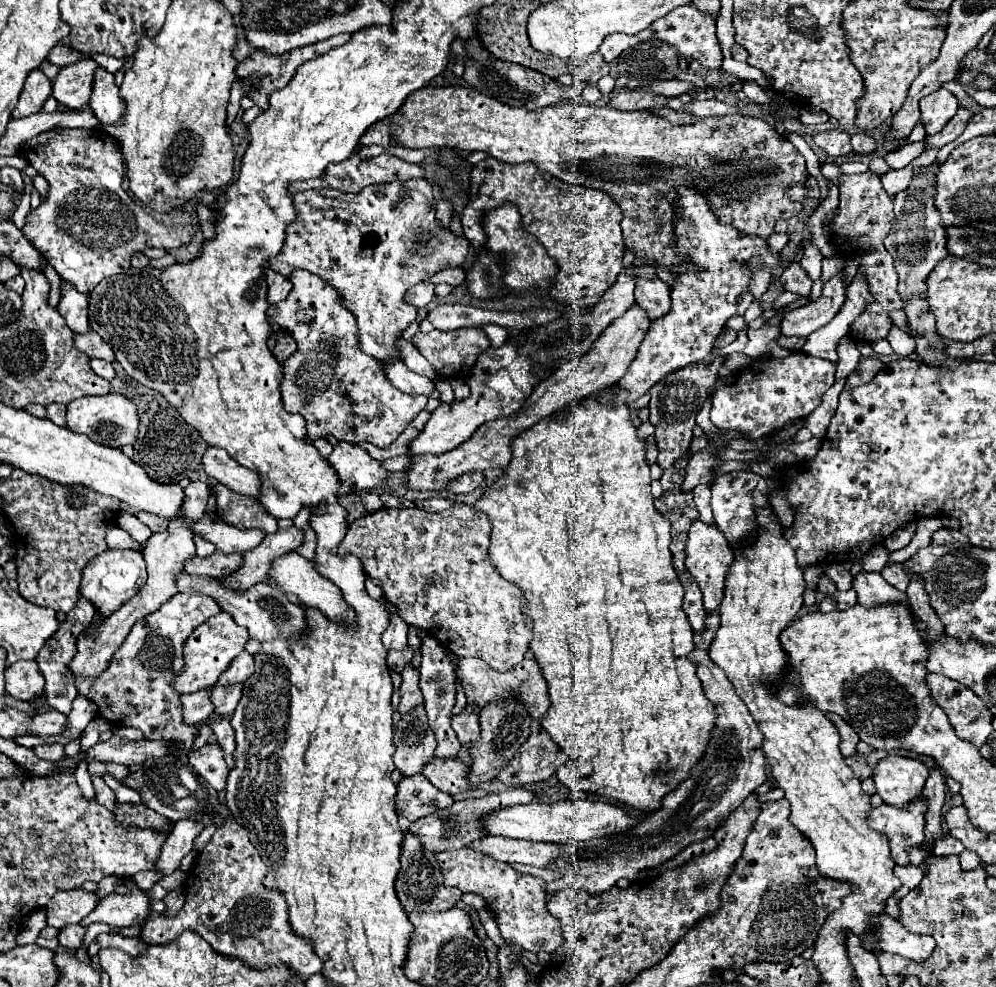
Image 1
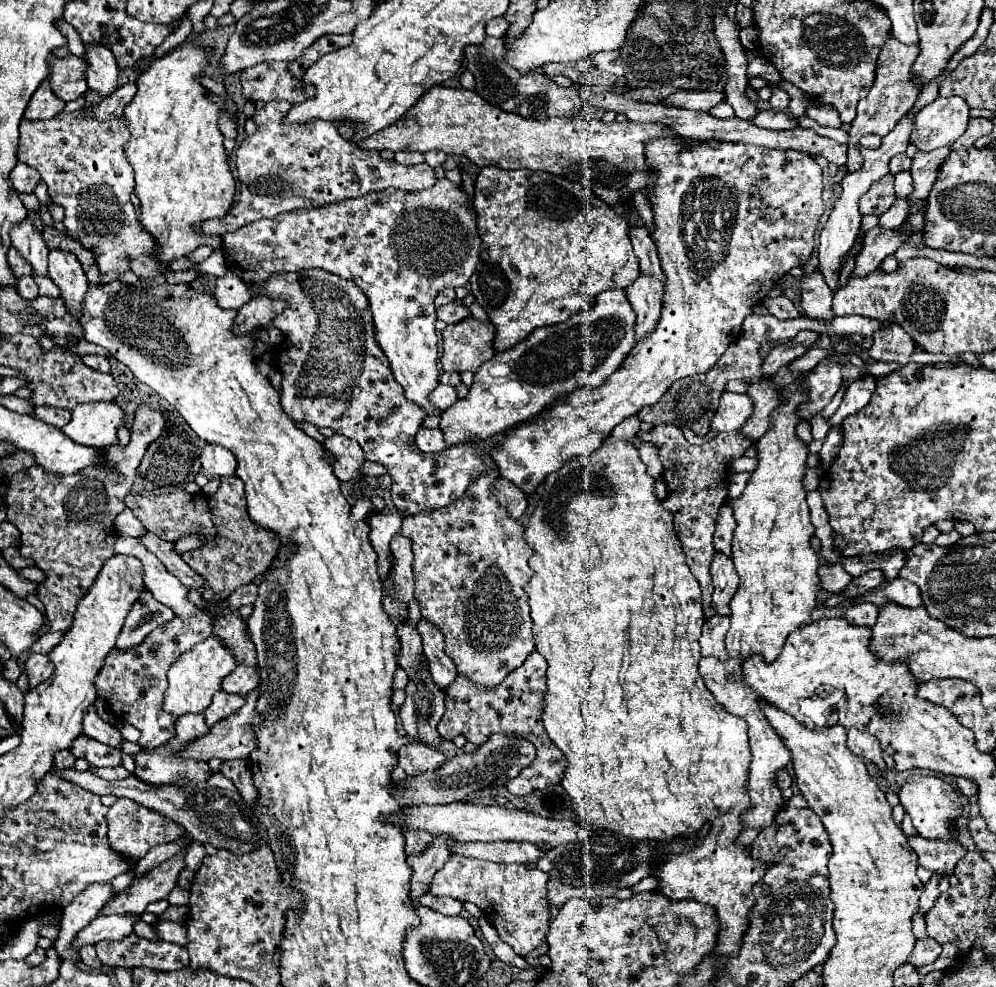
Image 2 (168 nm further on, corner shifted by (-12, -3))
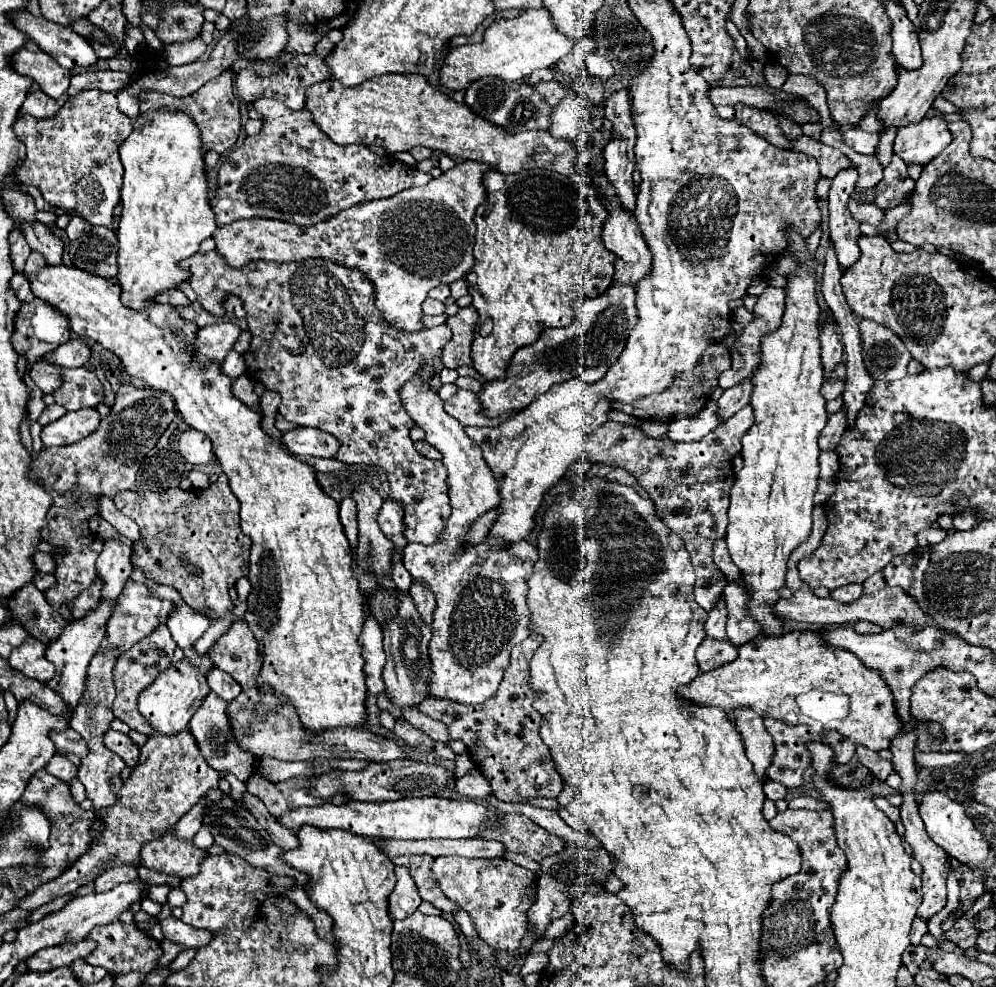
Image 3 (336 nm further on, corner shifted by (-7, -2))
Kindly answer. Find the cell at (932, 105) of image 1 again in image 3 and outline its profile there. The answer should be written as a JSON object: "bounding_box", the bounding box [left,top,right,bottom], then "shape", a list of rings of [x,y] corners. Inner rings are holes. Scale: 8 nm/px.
{"bounding_box":[893,113,953,165],"shape":[[[937,113],[937,117],[925,117],[921,123],[917,123],[917,127],[901,127],[895,137],[893,153],[899,155],[905,165],[927,165],[951,141],[953,135],[947,129],[947,121],[941,113]]]}

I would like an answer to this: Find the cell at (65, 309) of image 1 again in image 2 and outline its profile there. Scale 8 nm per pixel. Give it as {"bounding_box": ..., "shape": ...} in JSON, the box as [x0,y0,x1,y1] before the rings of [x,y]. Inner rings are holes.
{"bounding_box":[50,250,88,316],"shape":[[[50,250],[50,278],[62,290],[62,300],[72,316],[82,316],[82,302],[88,292],[88,278],[74,254]]]}

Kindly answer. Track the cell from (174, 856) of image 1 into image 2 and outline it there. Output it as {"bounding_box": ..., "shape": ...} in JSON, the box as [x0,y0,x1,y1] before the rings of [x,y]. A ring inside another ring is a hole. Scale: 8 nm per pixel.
{"bounding_box":[100,842,190,914],"shape":[[[190,842],[178,850],[172,858],[150,870],[144,878],[132,880],[130,888],[120,892],[114,902],[110,902],[100,914],[110,914],[110,912],[144,912],[150,902],[158,902],[168,898],[168,894],[176,888],[178,876],[182,872],[184,856],[190,848]]]}

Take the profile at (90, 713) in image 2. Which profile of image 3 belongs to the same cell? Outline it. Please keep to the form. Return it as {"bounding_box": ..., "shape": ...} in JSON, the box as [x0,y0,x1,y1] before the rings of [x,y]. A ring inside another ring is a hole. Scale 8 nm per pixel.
{"bounding_box":[105,731,141,767],"shape":[[[107,731],[105,733],[105,747],[109,747],[113,753],[117,753],[129,767],[135,767],[141,755],[141,749],[129,739],[129,735],[119,731]]]}

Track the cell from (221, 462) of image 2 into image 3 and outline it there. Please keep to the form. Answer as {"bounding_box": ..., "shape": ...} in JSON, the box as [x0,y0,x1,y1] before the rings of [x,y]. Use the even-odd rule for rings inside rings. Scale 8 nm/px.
{"bounding_box":[179,429,213,465],"shape":[[[187,429],[179,437],[179,453],[193,465],[205,465],[213,461],[213,443],[205,433]]]}

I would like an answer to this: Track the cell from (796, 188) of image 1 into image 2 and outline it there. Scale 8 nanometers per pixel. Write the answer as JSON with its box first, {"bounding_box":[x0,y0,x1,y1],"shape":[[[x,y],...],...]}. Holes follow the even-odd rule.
{"bounding_box":[492,136,824,492],"shape":[[[682,136],[676,138],[654,138],[648,140],[646,144],[646,160],[652,168],[658,170],[658,180],[654,180],[656,184],[650,184],[650,188],[654,188],[654,222],[656,222],[656,232],[652,234],[656,246],[658,246],[658,258],[662,264],[662,270],[666,274],[666,288],[664,288],[664,304],[662,304],[662,316],[658,320],[658,328],[654,328],[654,332],[650,336],[646,336],[646,340],[642,340],[642,344],[636,344],[636,348],[632,350],[632,354],[626,358],[624,366],[620,370],[616,370],[610,380],[606,380],[606,384],[590,390],[590,388],[582,388],[572,392],[562,404],[554,404],[554,408],[550,408],[550,412],[546,414],[546,420],[534,420],[530,422],[522,422],[520,426],[508,430],[508,438],[506,442],[492,454],[500,476],[508,478],[510,482],[514,482],[522,492],[534,492],[534,488],[550,474],[562,468],[562,464],[574,456],[590,456],[594,450],[598,450],[602,436],[608,436],[616,424],[620,424],[622,420],[638,414],[638,410],[642,410],[644,406],[652,406],[656,404],[662,394],[672,386],[674,380],[686,378],[686,376],[694,376],[700,372],[710,370],[716,362],[718,356],[722,356],[722,352],[740,336],[740,326],[744,322],[746,316],[754,314],[754,304],[762,302],[768,292],[774,288],[774,284],[778,284],[778,280],[788,274],[794,266],[802,266],[808,262],[812,248],[814,248],[814,230],[818,224],[818,218],[822,216],[824,204],[822,204],[822,170],[820,166],[814,162],[814,158],[810,154],[804,152],[796,152],[796,150],[772,150],[772,148],[762,148],[762,146],[754,146],[754,144],[734,144],[734,142],[698,142],[698,140],[688,140]]]}

